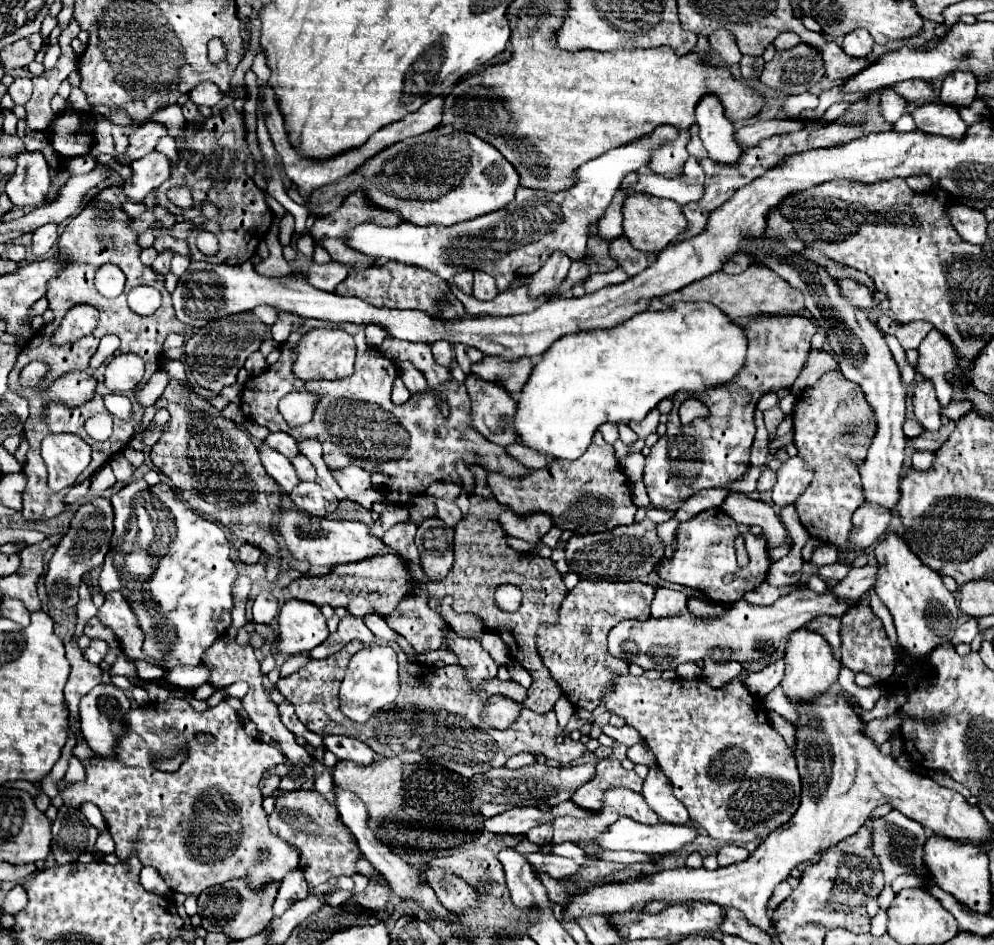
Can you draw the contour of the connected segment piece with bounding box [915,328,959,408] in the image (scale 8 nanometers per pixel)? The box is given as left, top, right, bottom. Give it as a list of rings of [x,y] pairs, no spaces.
[[[935,328],[927,334],[925,342],[921,342],[917,352],[919,352],[919,364],[915,370],[933,382],[937,390],[937,398],[945,408],[953,396],[953,390],[947,384],[945,374],[949,370],[955,370],[955,366],[959,364],[957,348],[949,342],[949,338],[945,338],[945,334],[941,334]]]

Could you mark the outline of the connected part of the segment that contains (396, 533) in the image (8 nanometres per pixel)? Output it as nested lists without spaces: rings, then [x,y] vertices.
[[[407,520],[407,522],[399,522],[395,524],[389,532],[385,532],[383,540],[389,548],[393,548],[397,554],[401,554],[405,560],[409,560],[409,568],[411,568],[411,578],[421,582],[423,580],[423,570],[419,566],[419,552],[417,546],[413,542],[415,538],[415,530],[417,526]]]

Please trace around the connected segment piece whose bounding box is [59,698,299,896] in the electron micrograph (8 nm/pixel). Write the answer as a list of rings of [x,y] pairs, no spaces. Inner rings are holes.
[[[167,698],[165,702],[149,702],[137,710],[131,710],[127,714],[127,724],[127,734],[117,742],[117,762],[97,758],[87,766],[85,782],[69,786],[59,782],[59,790],[67,806],[79,808],[83,802],[97,804],[121,860],[135,852],[143,866],[153,866],[159,870],[171,890],[195,896],[199,896],[207,886],[243,876],[251,880],[249,886],[259,888],[265,882],[283,880],[289,870],[299,868],[297,848],[271,834],[267,814],[261,808],[263,796],[257,786],[263,772],[269,766],[283,764],[285,756],[275,744],[265,744],[251,738],[245,732],[241,718],[229,704],[219,702],[205,712],[197,712],[187,700]],[[197,732],[209,732],[217,738],[217,742],[203,746],[195,740]],[[183,752],[187,752],[187,758],[175,772],[163,772],[153,764],[153,758],[165,760]]]

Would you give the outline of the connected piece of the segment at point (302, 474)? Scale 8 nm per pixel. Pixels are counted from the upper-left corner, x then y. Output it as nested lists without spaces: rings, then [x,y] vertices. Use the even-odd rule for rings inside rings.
[[[297,456],[291,464],[295,466],[299,480],[303,480],[303,482],[315,482],[315,468],[313,468],[313,464],[305,456]]]

